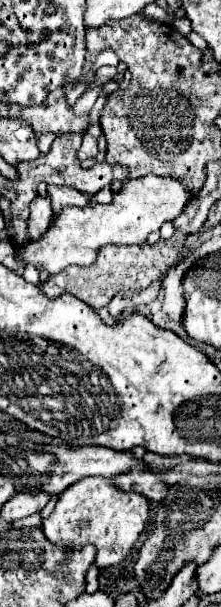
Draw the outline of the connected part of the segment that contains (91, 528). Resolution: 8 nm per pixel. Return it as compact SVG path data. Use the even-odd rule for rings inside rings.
M92 477L92 479L80 479L80 483L74 483L72 487L68 487L68 491L64 491L64 495L58 495L56 509L48 519L42 521L42 527L44 527L46 539L54 545L68 547L70 535L80 535L80 547L84 547L88 543L96 545L96 549L98 549L96 565L98 567L114 567L114 565L120 565L132 553L134 543L138 541L138 537L142 535L142 531L148 525L148 515L150 515L150 501L144 495L134 493L134 491L126 493L126 491L118 489L112 479Z

